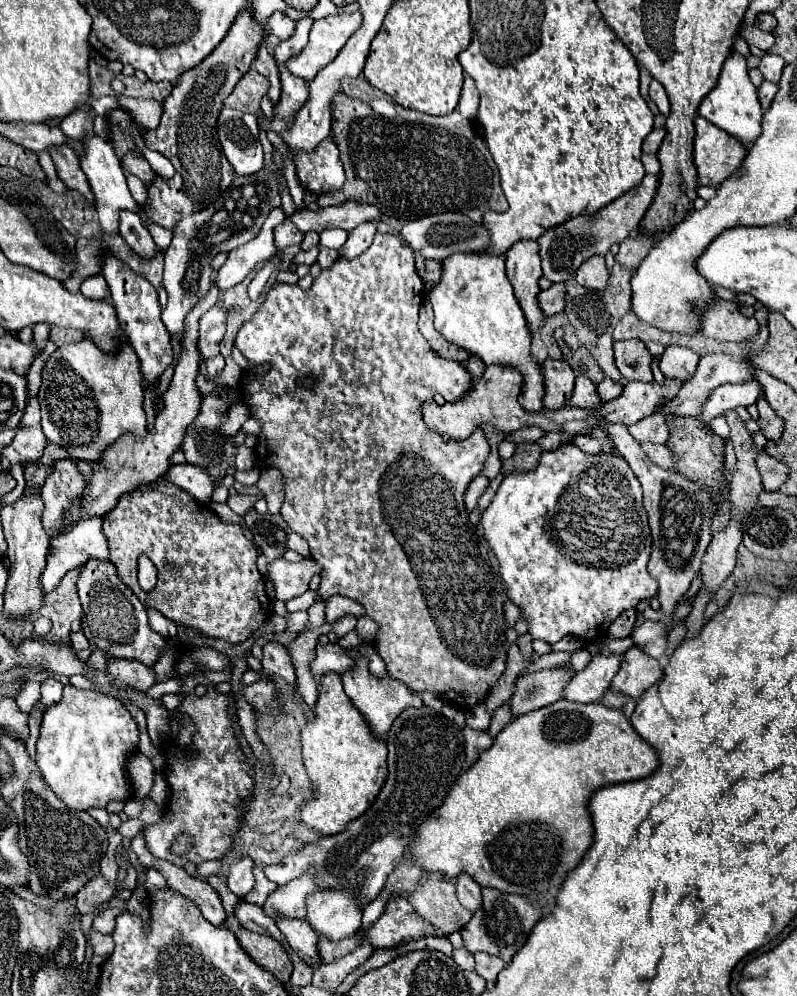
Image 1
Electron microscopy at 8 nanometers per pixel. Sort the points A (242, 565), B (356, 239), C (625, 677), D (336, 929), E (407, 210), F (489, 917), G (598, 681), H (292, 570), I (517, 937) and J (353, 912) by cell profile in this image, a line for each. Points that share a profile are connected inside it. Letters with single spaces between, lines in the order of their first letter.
A
B
C
D J
E
F I
G
H

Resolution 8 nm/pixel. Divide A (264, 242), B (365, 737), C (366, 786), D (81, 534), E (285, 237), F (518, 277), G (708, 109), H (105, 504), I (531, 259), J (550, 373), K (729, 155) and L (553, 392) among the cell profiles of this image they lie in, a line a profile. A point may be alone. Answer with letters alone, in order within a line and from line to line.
A
B C
D
E
F I
G
H
J L
K

